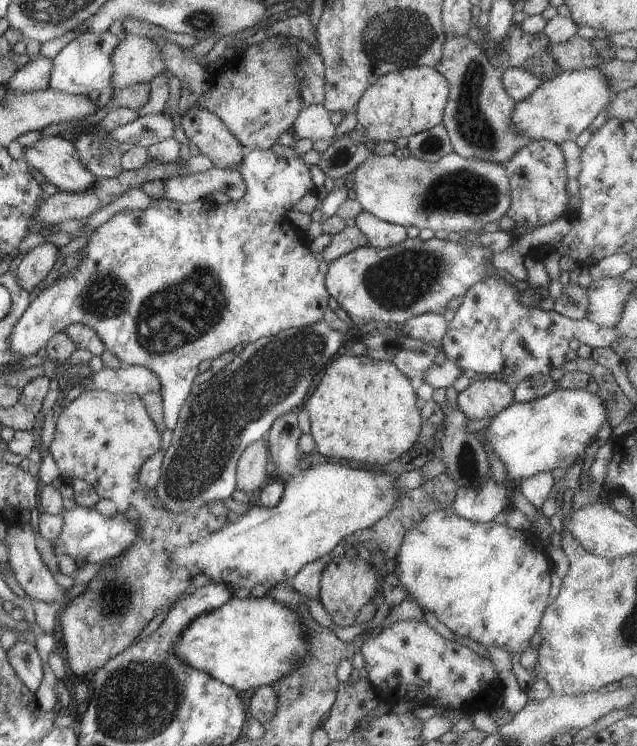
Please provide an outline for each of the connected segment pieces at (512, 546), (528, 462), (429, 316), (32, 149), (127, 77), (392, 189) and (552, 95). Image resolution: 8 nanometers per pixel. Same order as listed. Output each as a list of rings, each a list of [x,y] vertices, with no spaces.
[[[450,507],[436,509],[428,513],[417,525],[414,525],[408,532],[405,532],[401,545],[397,550],[393,569],[397,574],[400,584],[404,587],[412,601],[416,601],[418,606],[424,611],[433,612],[440,622],[443,622],[458,637],[470,637],[476,642],[486,646],[498,646],[504,648],[509,653],[518,652],[521,654],[531,644],[531,638],[537,631],[542,615],[546,607],[551,602],[550,598],[550,575],[552,574],[552,564],[548,553],[531,531],[519,531],[509,526],[498,524],[496,521],[485,523],[475,523],[471,520],[459,517]]]
[[[554,389],[546,396],[530,402],[512,403],[501,410],[486,428],[486,442],[492,446],[507,472],[507,481],[517,487],[520,482],[533,474],[554,469],[567,469],[585,452],[589,443],[594,440],[600,426],[606,422],[607,408],[600,393],[594,394],[588,389]]]
[[[425,312],[407,319],[399,332],[413,339],[439,345],[448,327],[449,322],[443,314]]]
[[[68,135],[40,137],[24,147],[23,158],[60,191],[81,193],[98,180],[82,166]]]
[[[128,33],[114,49],[111,61],[114,67],[111,86],[114,89],[150,82],[158,72],[167,70],[157,42],[132,33]]]
[[[454,152],[434,162],[416,157],[400,159],[395,155],[380,156],[372,153],[353,173],[356,200],[363,206],[363,210],[405,227],[430,228],[434,232],[442,229],[448,233],[481,232],[488,222],[500,220],[511,205],[509,178],[504,164],[463,157]]]
[[[597,67],[564,71],[556,78],[539,84],[524,100],[515,104],[509,128],[532,141],[544,139],[559,145],[564,140],[575,141],[583,130],[588,129],[598,113],[610,104],[613,95],[605,74]]]

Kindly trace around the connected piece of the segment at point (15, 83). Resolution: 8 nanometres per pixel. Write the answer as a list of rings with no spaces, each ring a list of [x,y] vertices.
[[[38,56],[18,69],[9,79],[6,86],[9,93],[27,93],[43,91],[49,88],[53,62],[52,59]]]

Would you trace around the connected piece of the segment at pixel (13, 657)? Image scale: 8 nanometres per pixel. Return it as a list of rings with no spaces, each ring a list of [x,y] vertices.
[[[32,639],[16,641],[7,651],[7,657],[20,680],[31,691],[36,692],[42,682],[44,662],[40,659]]]

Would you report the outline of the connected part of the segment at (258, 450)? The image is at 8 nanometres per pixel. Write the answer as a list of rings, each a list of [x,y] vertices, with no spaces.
[[[266,436],[252,441],[243,451],[237,462],[237,487],[239,489],[258,492],[258,487],[264,480],[271,477],[266,474],[268,462],[268,445]]]

